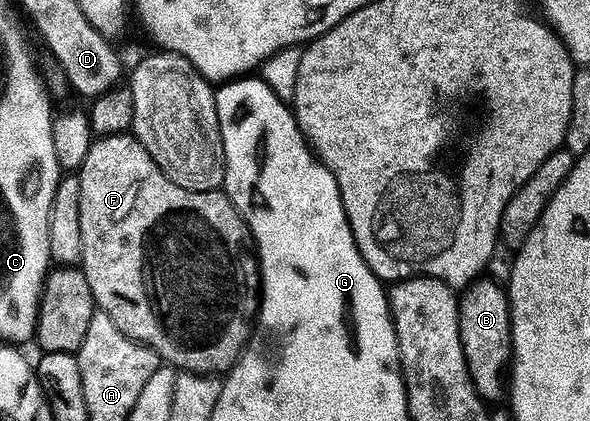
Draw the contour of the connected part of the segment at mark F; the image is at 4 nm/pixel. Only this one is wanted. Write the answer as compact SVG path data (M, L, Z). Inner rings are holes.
M131 133L96 138L90 148L90 156L86 156L86 164L78 171L80 180L80 215L82 216L82 269L86 280L90 280L90 292L94 292L97 307L122 328L130 340L141 342L158 352L161 363L167 364L177 371L189 374L210 374L213 376L227 375L229 370L236 367L236 362L244 355L244 349L252 338L256 319L260 312L262 297L262 279L260 264L253 247L250 245L250 231L244 223L244 218L238 212L235 204L228 199L223 189L214 192L192 192L186 188L178 188L162 171L158 164L146 152L139 140Z

